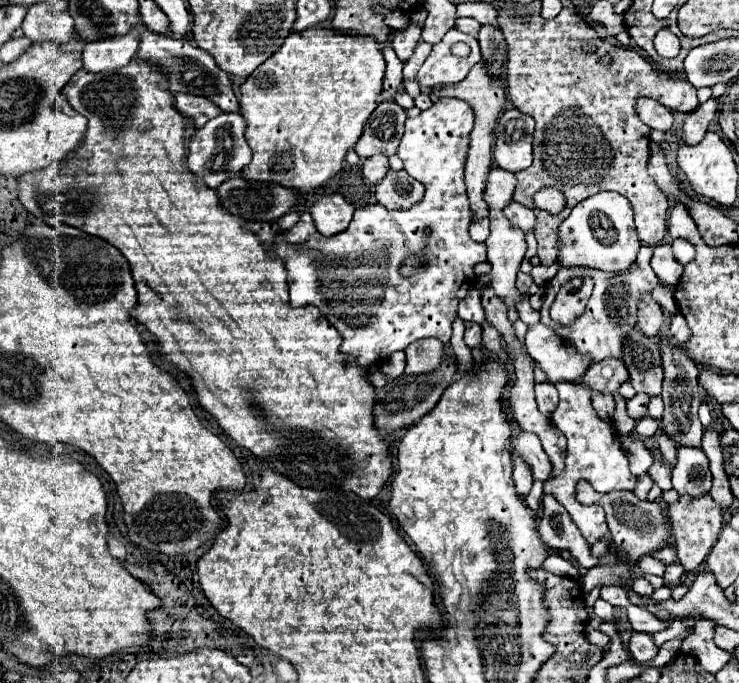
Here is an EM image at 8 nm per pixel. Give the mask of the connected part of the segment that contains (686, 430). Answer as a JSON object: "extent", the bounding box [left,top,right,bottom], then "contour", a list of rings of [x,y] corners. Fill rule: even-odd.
{"extent":[660,338,704,446],"contour":[[[662,338],[660,340],[660,348],[662,348],[662,364],[664,364],[664,386],[662,386],[662,400],[664,400],[664,416],[660,420],[662,432],[676,442],[676,446],[700,446],[704,428],[698,420],[698,406],[700,406],[700,390],[696,384],[696,372],[698,366],[694,360],[688,360],[688,356],[684,356],[684,352],[680,352],[680,348],[676,348],[676,344],[672,344],[670,340]]]}

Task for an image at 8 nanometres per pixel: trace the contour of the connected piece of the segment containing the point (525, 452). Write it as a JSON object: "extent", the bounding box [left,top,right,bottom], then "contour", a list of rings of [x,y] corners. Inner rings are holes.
{"extent":[510,432,552,482],"contour":[[[520,432],[518,436],[510,438],[510,442],[512,442],[512,448],[510,448],[512,458],[522,458],[530,466],[534,480],[546,482],[548,472],[552,470],[552,464],[548,464],[548,456],[542,450],[540,438],[532,432]]]}

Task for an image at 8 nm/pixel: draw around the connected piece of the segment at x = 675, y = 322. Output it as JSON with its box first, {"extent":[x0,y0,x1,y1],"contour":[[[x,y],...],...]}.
{"extent":[670,312,690,342],"contour":[[[676,312],[676,314],[672,316],[670,336],[672,336],[676,342],[682,342],[682,340],[686,340],[686,338],[690,336],[690,332],[688,332],[688,328],[686,328],[686,320],[684,320],[684,316],[680,316],[680,312]]]}

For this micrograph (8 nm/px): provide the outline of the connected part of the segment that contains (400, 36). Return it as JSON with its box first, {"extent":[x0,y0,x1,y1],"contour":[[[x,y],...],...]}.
{"extent":[390,22,422,62],"contour":[[[410,22],[404,30],[394,30],[392,32],[390,44],[392,44],[392,48],[396,50],[396,54],[402,62],[406,62],[410,58],[416,42],[420,40],[420,32],[422,32],[422,26],[416,24],[416,22]]]}

